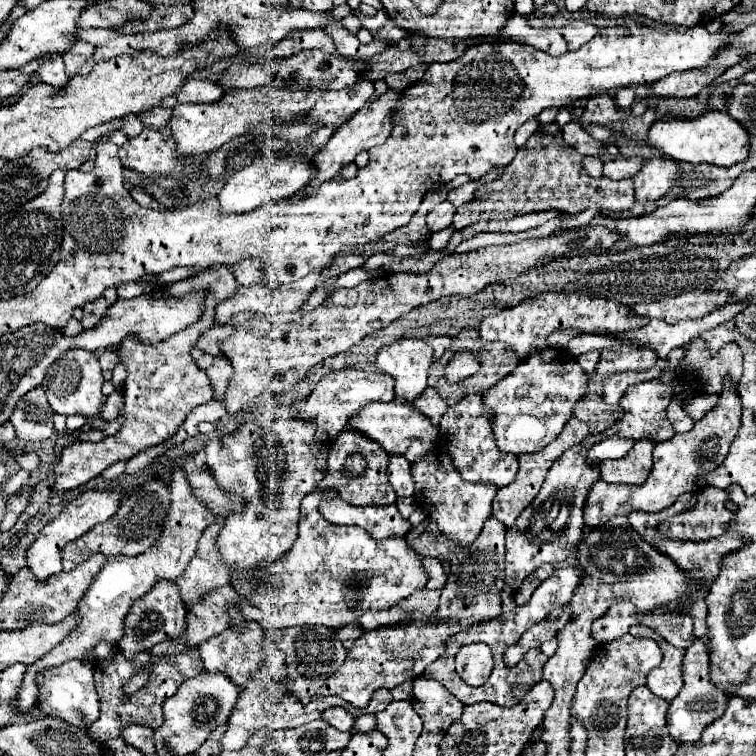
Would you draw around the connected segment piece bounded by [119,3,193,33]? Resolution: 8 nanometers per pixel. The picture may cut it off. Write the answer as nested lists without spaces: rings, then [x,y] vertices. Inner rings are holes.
[[[191,3],[187,5],[159,5],[153,15],[145,23],[137,23],[137,27],[123,27],[121,33],[141,33],[141,31],[159,31],[159,29],[173,29],[185,23],[193,15]]]

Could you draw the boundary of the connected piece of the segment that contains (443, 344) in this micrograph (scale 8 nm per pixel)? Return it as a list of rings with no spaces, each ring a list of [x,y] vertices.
[[[431,335],[431,339],[425,339],[431,347],[433,347],[433,351],[435,351],[435,359],[439,357],[439,355],[443,355],[443,351],[451,345],[451,337],[439,337],[439,335]]]

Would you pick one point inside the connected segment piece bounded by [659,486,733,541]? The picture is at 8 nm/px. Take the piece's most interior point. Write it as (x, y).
(710, 518)

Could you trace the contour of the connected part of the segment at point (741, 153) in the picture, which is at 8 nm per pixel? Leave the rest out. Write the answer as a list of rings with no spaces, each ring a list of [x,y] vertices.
[[[707,111],[705,115],[685,121],[685,119],[667,119],[653,123],[649,129],[649,145],[661,149],[665,155],[687,161],[687,163],[711,163],[729,167],[741,163],[749,157],[749,133],[741,123],[729,117],[727,111]]]

